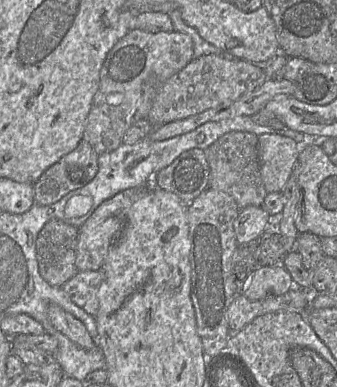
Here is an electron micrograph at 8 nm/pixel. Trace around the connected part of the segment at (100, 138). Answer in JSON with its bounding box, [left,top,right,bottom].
[82,30,193,156]

